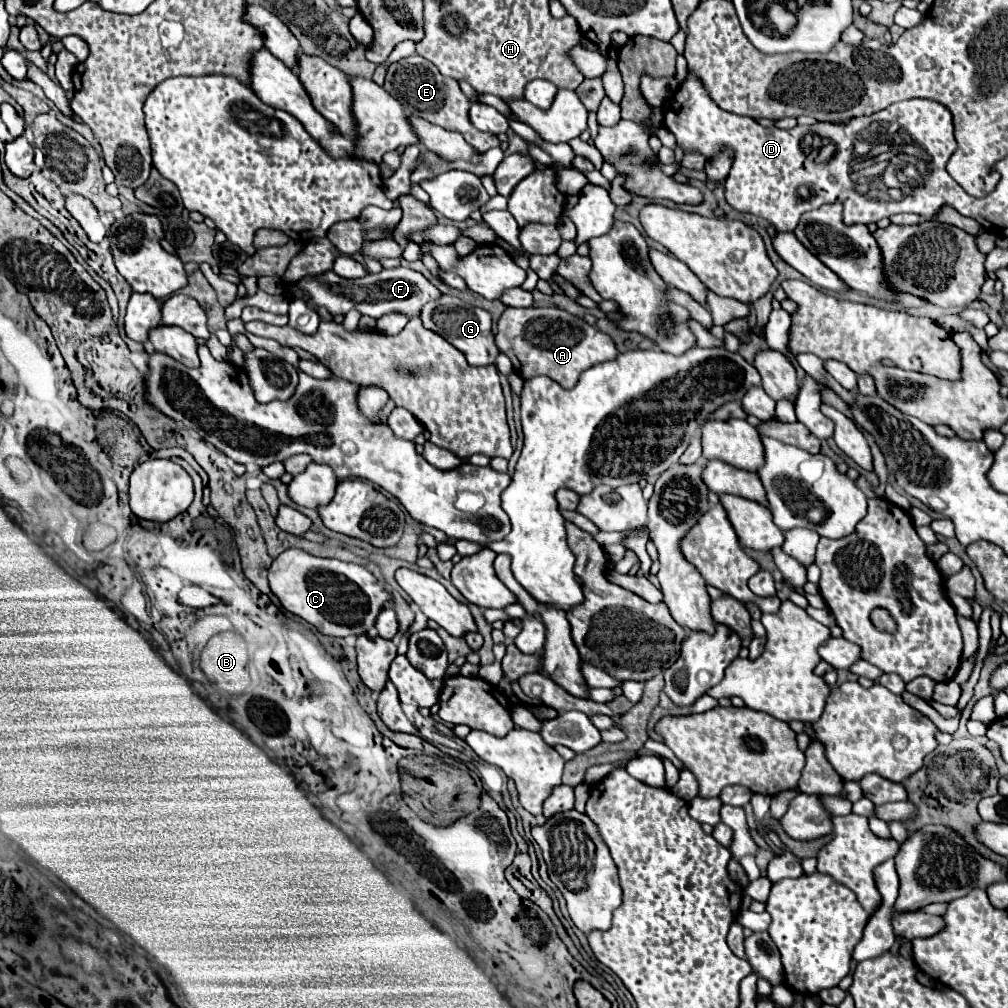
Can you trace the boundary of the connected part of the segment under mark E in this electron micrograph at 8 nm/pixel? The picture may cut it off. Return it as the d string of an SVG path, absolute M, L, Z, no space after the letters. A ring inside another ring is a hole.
M412 55L412 57L406 57L394 65L388 67L386 71L386 83L384 83L384 89L400 101L400 105L404 107L406 113L414 113L434 125L440 125L444 129L454 129L454 131L460 131L464 135L464 139L468 141L468 145L474 147L474 151L480 151L480 153L486 153L488 149L492 147L500 147L500 139L498 135L494 133L484 133L484 131L478 131L470 119L468 119L468 107L470 107L470 101L468 97L460 91L458 87L458 81L456 79L448 79L448 77L442 77L440 71L428 63L424 57L420 55Z

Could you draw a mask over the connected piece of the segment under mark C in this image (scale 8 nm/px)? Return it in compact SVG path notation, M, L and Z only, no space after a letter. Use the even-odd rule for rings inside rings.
M302 549L280 553L268 569L268 579L272 593L286 611L302 617L322 635L330 637L368 633L374 627L378 613L392 601L392 595L368 569L338 559L318 559Z

